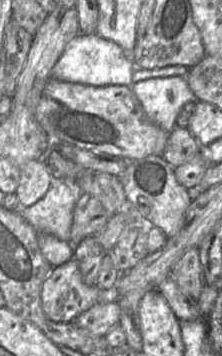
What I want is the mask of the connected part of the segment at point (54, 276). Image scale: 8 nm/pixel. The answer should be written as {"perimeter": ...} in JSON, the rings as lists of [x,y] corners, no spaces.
{"perimeter":[[[75,258],[53,267],[41,289],[42,308],[55,322],[71,322],[105,299],[101,289],[84,282]]]}

